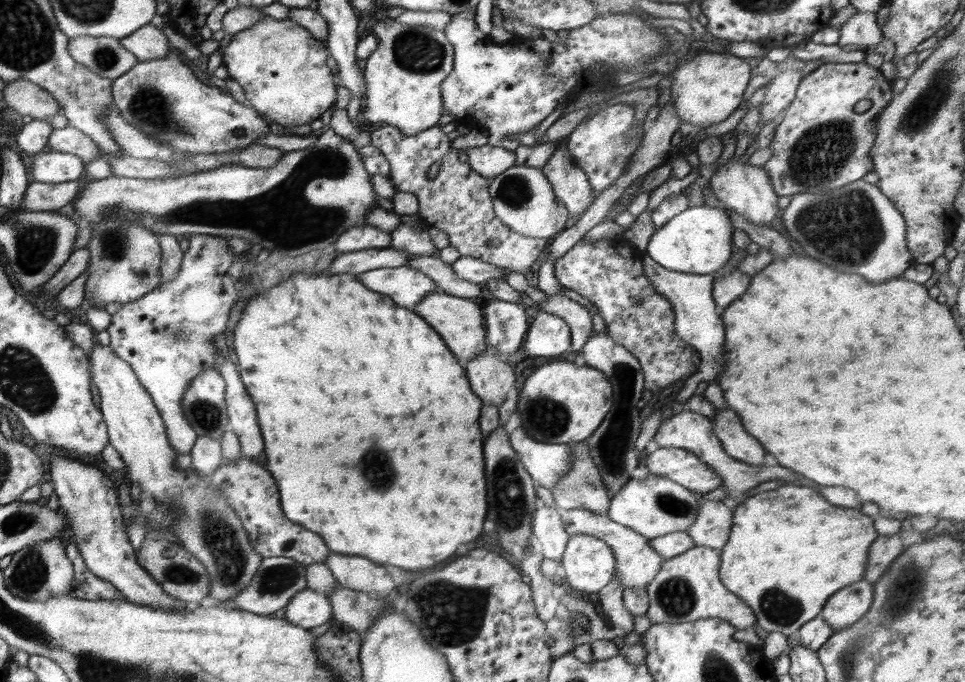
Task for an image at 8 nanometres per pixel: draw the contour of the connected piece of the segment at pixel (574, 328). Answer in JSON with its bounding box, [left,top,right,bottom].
[540,295,595,356]

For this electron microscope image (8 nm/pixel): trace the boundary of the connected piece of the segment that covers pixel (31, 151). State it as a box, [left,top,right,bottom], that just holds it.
[16,119,54,156]

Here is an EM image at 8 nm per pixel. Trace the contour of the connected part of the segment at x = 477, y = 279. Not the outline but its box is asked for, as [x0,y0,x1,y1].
[450,256,512,284]

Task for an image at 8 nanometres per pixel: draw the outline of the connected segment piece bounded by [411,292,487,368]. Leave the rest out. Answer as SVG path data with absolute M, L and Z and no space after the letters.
M436 292L428 294L424 300L420 300L411 310L418 313L438 332L442 339L444 339L446 346L454 353L456 360L462 365L462 368L466 368L468 360L472 360L478 354L485 352L487 342L483 311L481 307L470 299Z

